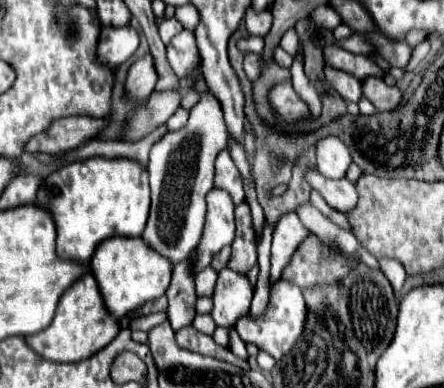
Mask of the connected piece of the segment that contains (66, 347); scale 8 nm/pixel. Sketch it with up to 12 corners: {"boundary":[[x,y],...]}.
{"boundary":[[95,277],[61,295],[51,325],[25,337],[35,353],[77,363],[119,331]]}

